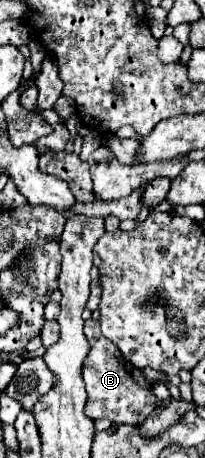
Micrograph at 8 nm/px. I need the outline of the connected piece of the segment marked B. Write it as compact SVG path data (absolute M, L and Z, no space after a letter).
M90 318L84 324L84 334L90 342L90 352L84 360L84 382L86 382L86 392L88 392L88 400L86 400L86 414L96 420L96 418L106 418L112 424L132 424L132 426L140 426L144 422L144 418L152 412L152 408L158 404L158 400L154 398L154 394L150 392L152 382L144 378L142 370L134 366L130 368L128 362L124 360L124 356L120 356L120 350L102 336L100 332L100 322Z

